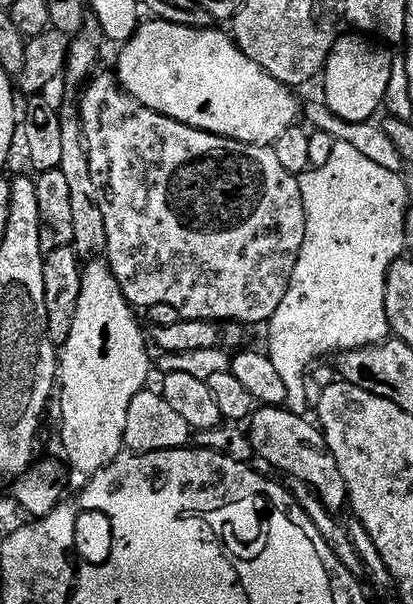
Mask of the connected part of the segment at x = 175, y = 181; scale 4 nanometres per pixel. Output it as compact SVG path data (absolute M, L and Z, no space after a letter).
M111 71L102 72L93 75L83 85L85 88L80 96L78 111L80 126L84 129L84 149L88 151L90 179L94 182L96 205L100 207L106 230L103 251L106 253L108 268L114 274L124 297L136 310L146 310L159 304L174 306L174 310L178 310L178 314L185 320L234 320L245 326L260 323L263 325L271 320L282 298L286 298L286 290L290 286L290 278L294 274L294 266L298 262L298 254L304 241L304 207L300 197L299 179L288 172L282 162L278 162L271 147L227 140L225 136L215 136L171 120L168 116L150 110L145 104L140 104L129 92L125 92L119 79Z

